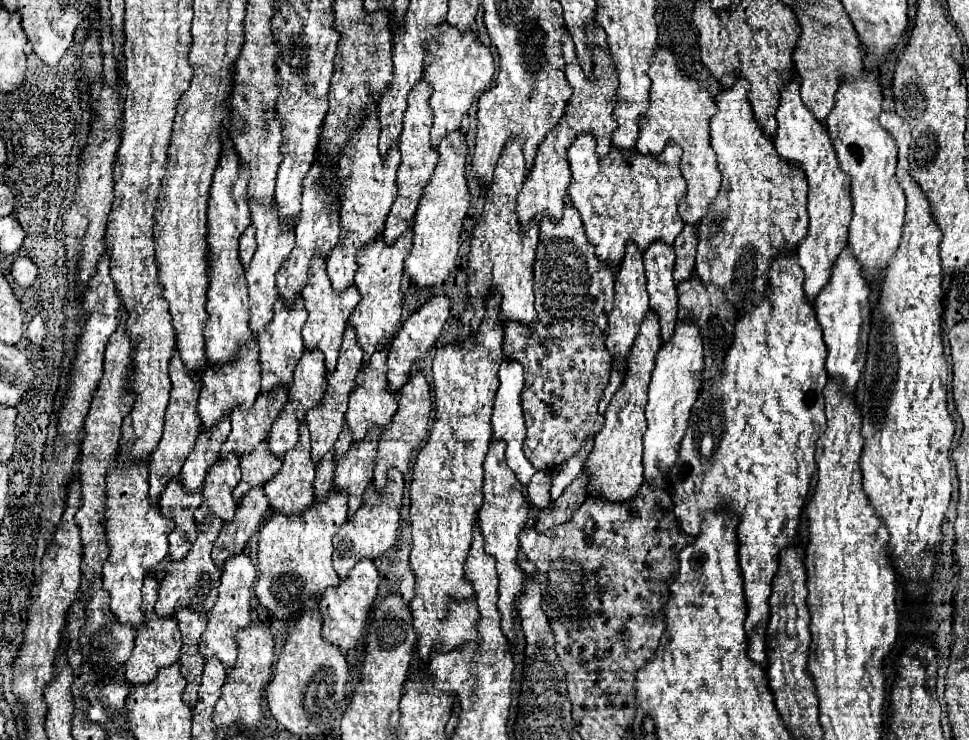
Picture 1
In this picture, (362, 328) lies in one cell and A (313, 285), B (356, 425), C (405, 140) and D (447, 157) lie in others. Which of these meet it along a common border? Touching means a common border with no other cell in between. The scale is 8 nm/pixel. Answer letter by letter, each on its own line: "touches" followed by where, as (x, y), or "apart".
A: touches (357, 302)
B: touches (375, 351)
C: touches (397, 238)
D: touches (410, 248)

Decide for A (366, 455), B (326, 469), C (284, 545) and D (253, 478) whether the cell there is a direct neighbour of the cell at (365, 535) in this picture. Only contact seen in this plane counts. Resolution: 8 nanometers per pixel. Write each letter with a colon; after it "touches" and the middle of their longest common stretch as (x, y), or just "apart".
A: touches (361, 500)
B: apart
C: touches (332, 549)
D: apart

